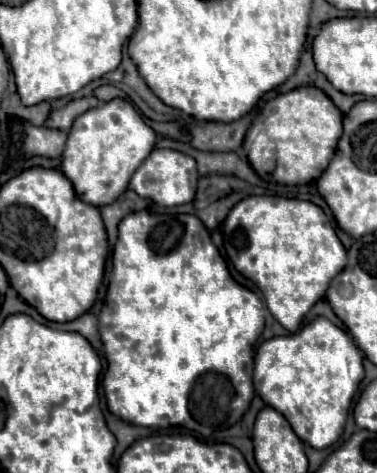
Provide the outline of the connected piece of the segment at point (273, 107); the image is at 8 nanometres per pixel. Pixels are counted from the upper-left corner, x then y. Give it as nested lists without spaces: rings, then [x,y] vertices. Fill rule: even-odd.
[[[302,86],[292,92],[276,96],[264,106],[260,122],[252,124],[252,128],[248,130],[244,148],[252,168],[258,172],[260,178],[268,182],[276,182],[276,184],[298,186],[298,184],[308,184],[320,178],[320,174],[330,164],[330,158],[334,156],[340,136],[342,136],[342,112],[334,106],[334,102],[322,90],[314,86]]]

